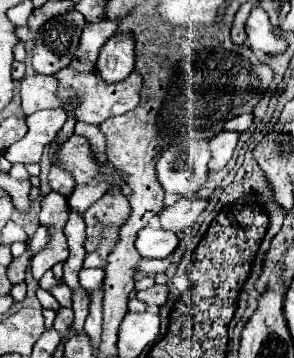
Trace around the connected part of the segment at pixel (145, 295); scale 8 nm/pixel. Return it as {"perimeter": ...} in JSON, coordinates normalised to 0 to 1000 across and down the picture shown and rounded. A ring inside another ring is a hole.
{"perimeter":[[[520,796],[514,807],[493,807],[493,813],[473,813],[466,818],[466,835],[500,846],[500,852],[561,852],[568,841],[568,824],[575,824],[575,807],[568,796]]]}

